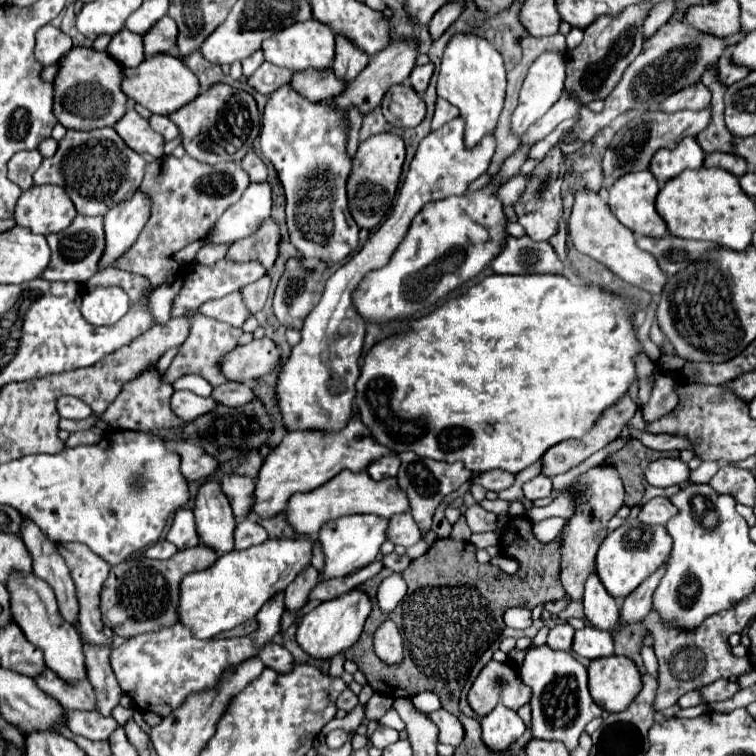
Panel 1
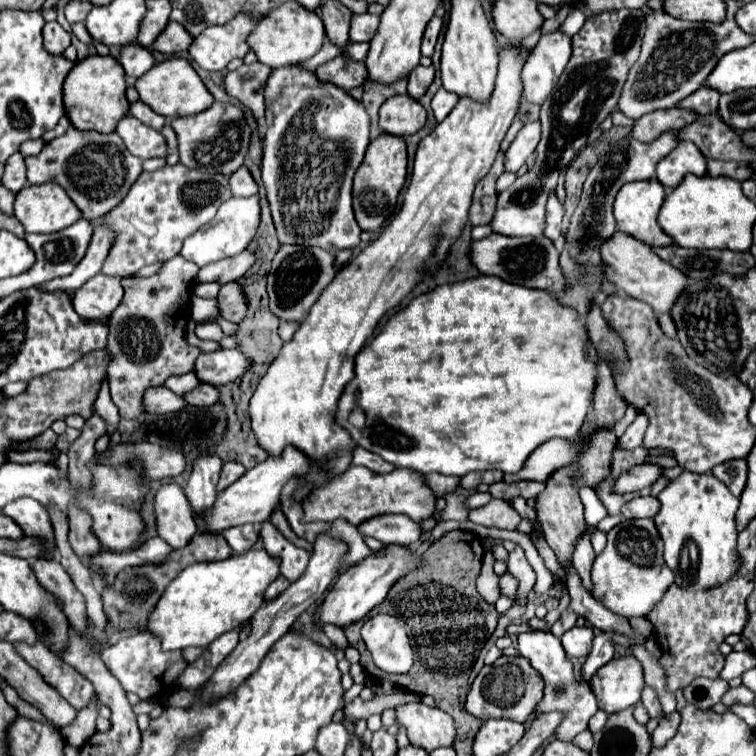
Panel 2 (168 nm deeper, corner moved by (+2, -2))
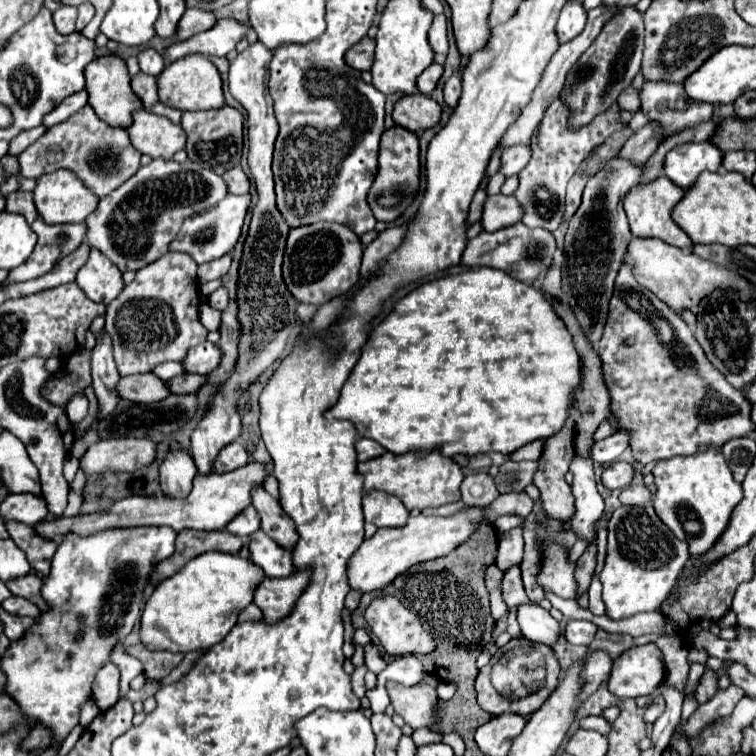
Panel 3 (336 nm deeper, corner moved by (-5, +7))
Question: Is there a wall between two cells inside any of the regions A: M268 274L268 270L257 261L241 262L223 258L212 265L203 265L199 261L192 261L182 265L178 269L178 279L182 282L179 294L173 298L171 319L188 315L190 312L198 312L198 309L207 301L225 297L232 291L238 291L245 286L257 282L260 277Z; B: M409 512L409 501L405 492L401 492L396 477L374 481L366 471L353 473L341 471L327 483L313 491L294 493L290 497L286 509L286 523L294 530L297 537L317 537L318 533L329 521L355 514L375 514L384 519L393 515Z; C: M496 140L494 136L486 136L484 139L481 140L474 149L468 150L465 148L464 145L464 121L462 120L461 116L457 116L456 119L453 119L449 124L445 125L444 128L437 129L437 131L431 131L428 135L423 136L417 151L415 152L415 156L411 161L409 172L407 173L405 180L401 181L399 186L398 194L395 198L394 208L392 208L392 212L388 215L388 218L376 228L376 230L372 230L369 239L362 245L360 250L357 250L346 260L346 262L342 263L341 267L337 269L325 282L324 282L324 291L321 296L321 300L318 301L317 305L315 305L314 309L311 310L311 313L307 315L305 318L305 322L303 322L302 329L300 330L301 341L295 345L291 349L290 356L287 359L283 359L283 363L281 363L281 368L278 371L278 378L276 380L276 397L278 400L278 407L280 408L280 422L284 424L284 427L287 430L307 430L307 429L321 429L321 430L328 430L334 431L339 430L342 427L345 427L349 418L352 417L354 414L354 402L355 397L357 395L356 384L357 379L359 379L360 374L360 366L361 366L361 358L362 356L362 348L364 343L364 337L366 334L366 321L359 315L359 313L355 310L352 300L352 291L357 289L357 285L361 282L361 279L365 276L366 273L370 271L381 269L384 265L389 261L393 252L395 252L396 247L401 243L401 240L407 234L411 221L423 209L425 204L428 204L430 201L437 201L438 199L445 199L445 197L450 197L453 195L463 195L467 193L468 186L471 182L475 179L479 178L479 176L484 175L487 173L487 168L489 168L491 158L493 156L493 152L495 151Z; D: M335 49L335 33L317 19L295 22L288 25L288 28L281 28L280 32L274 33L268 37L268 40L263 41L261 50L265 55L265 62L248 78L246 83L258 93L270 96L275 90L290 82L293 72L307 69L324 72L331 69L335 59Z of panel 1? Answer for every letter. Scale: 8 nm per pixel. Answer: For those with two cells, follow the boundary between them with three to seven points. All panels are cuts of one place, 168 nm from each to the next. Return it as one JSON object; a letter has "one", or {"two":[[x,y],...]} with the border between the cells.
{"A":"one","B":"one","C":"one","D":{"two":[[265,60],[278,66],[285,66],[292,72]]}}

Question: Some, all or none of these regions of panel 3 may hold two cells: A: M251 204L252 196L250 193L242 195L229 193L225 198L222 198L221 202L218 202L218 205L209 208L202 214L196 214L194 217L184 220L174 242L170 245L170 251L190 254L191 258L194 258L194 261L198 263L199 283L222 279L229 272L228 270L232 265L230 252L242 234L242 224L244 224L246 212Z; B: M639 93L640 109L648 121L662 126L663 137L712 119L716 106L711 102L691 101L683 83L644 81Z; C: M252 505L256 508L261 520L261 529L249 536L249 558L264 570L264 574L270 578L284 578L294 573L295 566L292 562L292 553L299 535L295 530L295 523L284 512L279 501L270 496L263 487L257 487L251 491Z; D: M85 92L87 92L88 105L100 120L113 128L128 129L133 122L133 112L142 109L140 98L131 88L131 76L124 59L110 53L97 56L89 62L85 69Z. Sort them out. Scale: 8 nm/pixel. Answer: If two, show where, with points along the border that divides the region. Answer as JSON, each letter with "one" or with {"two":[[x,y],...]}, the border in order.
{"A":{"two":[[229,253],[213,259],[198,265]]},"B":"one","C":{"two":[[261,528],[280,546],[290,551]]},"D":"one"}

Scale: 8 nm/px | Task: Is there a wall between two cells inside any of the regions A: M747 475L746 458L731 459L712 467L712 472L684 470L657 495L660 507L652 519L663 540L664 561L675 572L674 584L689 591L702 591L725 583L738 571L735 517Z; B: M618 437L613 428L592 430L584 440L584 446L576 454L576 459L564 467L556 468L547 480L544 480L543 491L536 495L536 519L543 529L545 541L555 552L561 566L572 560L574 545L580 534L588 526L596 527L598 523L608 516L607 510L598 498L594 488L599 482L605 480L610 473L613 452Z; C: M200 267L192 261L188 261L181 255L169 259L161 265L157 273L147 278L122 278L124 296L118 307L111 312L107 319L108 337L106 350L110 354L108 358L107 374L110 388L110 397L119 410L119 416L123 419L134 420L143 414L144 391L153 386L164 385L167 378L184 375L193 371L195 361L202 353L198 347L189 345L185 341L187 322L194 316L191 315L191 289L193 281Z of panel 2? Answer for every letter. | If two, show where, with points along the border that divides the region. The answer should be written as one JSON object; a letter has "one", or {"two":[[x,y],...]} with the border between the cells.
{"A":{"two":[[711,474],[716,476],[738,497]]},"B":{"two":[[593,488],[585,485],[578,492],[578,498],[583,505],[582,514],[588,525]]},"C":"one"}

